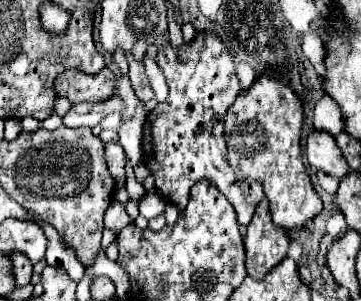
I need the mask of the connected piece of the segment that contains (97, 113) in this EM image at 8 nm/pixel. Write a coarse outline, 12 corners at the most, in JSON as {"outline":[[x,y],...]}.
{"outline":[[113,95],[99,103],[79,103],[63,117],[67,127],[100,124],[110,113],[121,113],[123,101]]}

